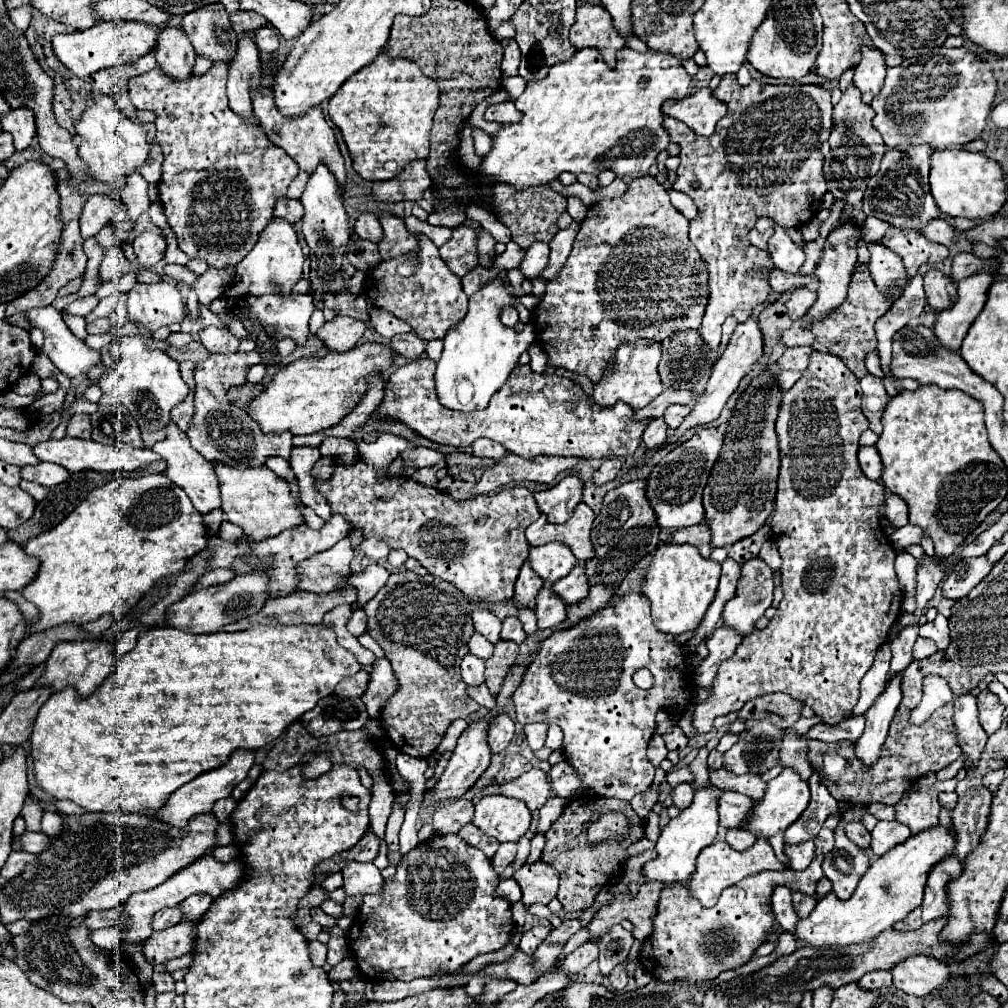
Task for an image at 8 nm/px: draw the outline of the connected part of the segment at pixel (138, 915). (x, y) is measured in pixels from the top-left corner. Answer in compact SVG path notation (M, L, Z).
M214 848L208 851L206 855L202 855L200 859L196 859L194 863L190 863L186 869L180 869L178 873L174 873L168 881L164 881L164 885L158 885L158 887L148 889L148 891L132 893L124 901L124 911L126 911L126 917L128 917L128 927L126 927L126 931L122 931L122 940L117 950L132 959L137 968L137 977L142 987L147 989L151 986L152 982L152 965L142 955L142 945L152 935L150 933L152 915L156 911L164 909L164 907L176 907L188 895L208 893L212 897L218 897L218 893L224 893L226 889L234 889L234 885L238 885L238 873L242 873L242 869L238 869L238 859L230 861L230 863L218 863L212 856L213 850Z

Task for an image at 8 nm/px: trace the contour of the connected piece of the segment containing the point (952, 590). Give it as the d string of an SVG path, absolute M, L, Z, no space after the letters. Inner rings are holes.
M970 557L970 559L962 559L952 573L944 579L942 583L942 595L948 599L962 599L964 595L970 593L970 589L974 589L988 573L990 573L990 565L986 561L986 557Z

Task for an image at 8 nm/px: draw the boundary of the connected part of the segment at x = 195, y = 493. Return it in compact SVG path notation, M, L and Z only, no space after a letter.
M168 421L166 427L166 439L158 441L152 451L158 453L162 459L166 459L168 469L166 469L166 477L170 477L170 481L174 481L178 487L182 487L186 491L186 495L192 499L194 507L200 513L208 513L216 507L220 507L220 489L218 489L218 479L214 477L214 469L210 469L210 463L206 463L206 459L190 445L190 439L184 431L178 429L178 425L174 421Z

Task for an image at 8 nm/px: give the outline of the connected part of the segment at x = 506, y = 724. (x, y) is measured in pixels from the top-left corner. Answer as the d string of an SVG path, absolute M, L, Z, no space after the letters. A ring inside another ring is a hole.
M500 715L492 721L490 725L490 733L488 733L488 741L490 741L490 749L492 753L500 753L506 749L506 745L512 741L514 737L514 721L508 715Z

